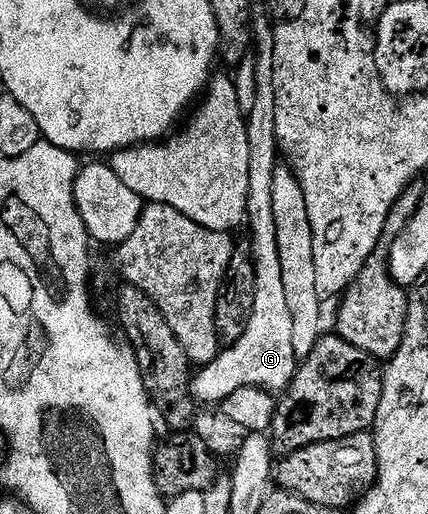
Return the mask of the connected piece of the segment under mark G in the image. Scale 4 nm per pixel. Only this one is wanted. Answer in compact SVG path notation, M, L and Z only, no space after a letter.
M257 16L254 21L254 60L257 69L257 94L254 107L246 114L248 138L250 139L250 191L248 192L248 215L246 229L249 229L252 242L252 262L254 263L254 311L242 339L221 348L216 356L207 362L204 370L197 372L192 379L190 390L197 402L215 401L221 403L228 395L239 388L258 388L267 391L287 389L298 368L298 358L294 355L294 322L290 320L290 307L286 304L286 290L282 284L282 263L278 256L278 230L274 224L274 171L281 158L280 140L274 123L274 35L276 30L267 16Z

